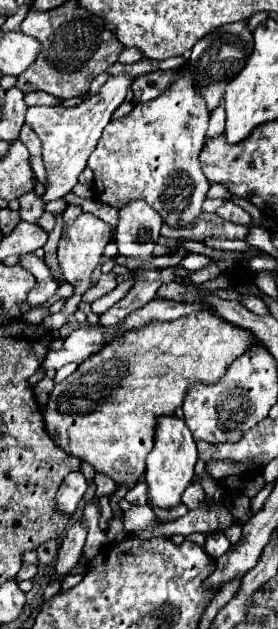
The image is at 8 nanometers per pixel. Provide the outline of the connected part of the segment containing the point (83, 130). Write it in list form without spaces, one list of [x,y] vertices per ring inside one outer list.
[[[119,73],[119,75],[111,75],[95,95],[81,101],[77,107],[71,109],[61,105],[29,107],[25,123],[39,135],[43,143],[43,165],[47,171],[47,185],[45,185],[45,193],[41,195],[43,203],[65,197],[77,185],[79,173],[85,169],[89,155],[95,151],[95,145],[105,125],[111,121],[113,111],[125,101],[131,83],[133,83],[133,75]]]

